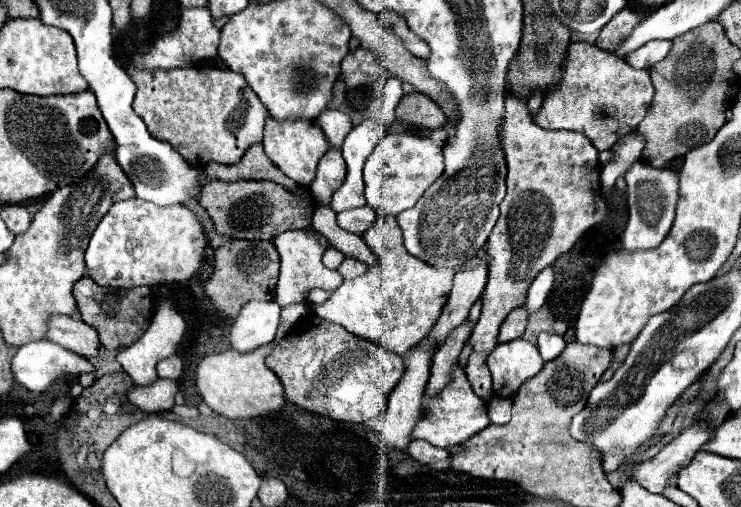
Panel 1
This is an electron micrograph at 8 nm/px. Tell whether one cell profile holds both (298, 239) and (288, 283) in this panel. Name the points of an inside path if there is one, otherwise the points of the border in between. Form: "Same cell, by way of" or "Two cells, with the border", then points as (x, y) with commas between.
Same cell, by way of (291, 261)

